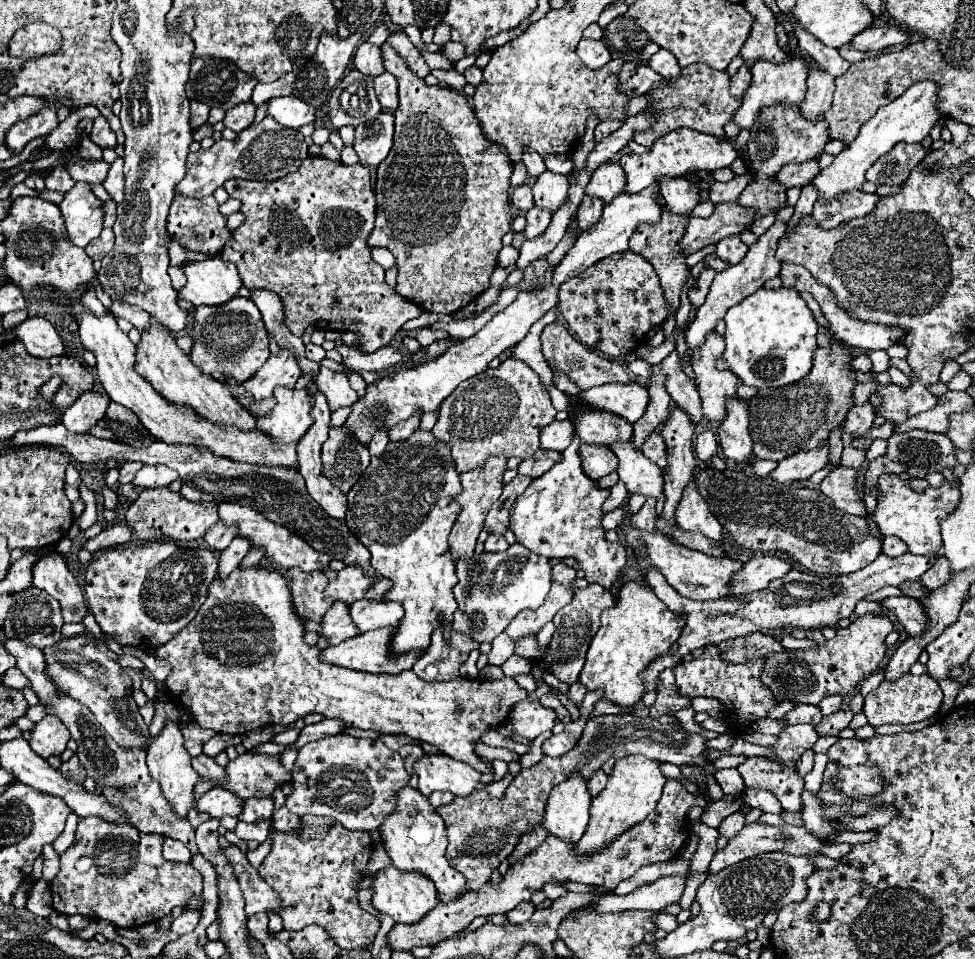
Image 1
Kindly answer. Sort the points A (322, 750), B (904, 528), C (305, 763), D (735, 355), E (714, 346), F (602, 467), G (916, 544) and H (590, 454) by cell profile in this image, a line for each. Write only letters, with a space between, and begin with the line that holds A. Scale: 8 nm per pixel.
A C
B G
D
E
F H

